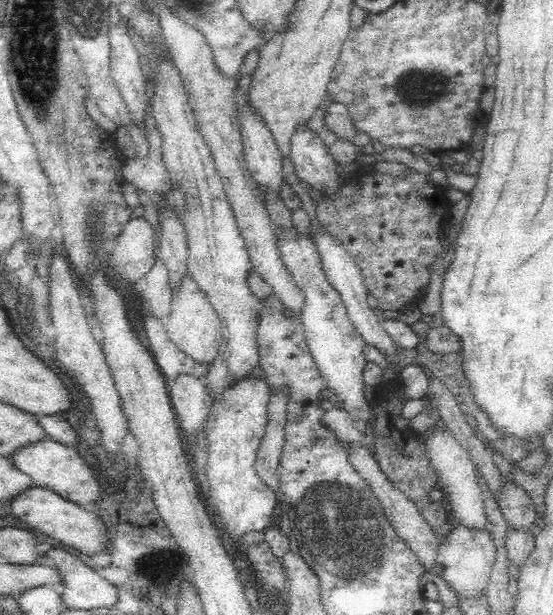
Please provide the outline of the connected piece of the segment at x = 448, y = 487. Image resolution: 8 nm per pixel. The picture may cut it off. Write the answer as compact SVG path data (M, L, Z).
M441 421L437 422L437 424L442 424L445 429L442 429L440 431L436 431L435 434L433 435L433 437L429 438L429 440L427 441L427 452L429 453L429 460L431 461L431 464L435 467L435 472L437 472L437 476L439 477L439 482L437 483L439 488L442 488L448 495L449 498L449 503L451 504L452 507L452 514L453 514L453 519L458 520L458 522L460 524L462 524L463 526L467 526L467 528L478 528L479 530L481 530L482 528L485 528L485 525L487 523L487 519L486 519L486 515L485 515L485 506L483 506L483 494L481 494L480 491L480 487L477 481L477 476L475 475L475 467L474 467L474 463L471 460L471 457L468 453L468 451L461 445L459 444L455 438L453 437L452 433L450 433L447 430L446 425L444 425L444 423L441 423Z

